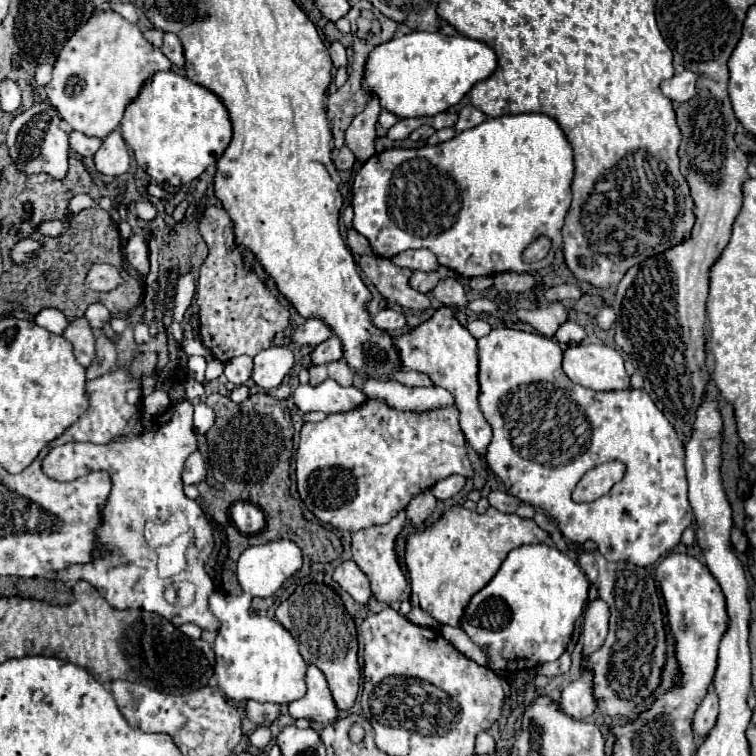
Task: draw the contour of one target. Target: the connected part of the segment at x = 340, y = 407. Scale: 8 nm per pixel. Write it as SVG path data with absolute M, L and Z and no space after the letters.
M326 379L324 383L312 387L310 383L298 385L292 393L296 407L302 413L324 411L324 413L344 413L362 405L368 397L354 385L342 387L336 381Z

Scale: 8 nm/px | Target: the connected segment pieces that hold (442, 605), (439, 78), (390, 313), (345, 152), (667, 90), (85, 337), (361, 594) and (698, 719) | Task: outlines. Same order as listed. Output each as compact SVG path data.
M452 505L432 525L422 525L408 535L404 563L410 575L412 593L418 595L420 609L430 613L442 625L458 625L466 601L494 577L506 553L526 543L544 543L548 533L540 529L534 519L518 517L516 513L502 513L488 507L484 513L470 511L462 505Z
M412 31L402 37L394 37L386 43L376 45L364 65L364 81L362 89L368 91L370 95L376 95L382 109L394 113L398 119L408 119L408 117L434 117L448 107L456 105L470 89L474 83L490 77L496 69L496 57L494 51L480 41L456 35L456 37L446 37L440 33L428 33L428 31Z
M384 309L380 311L378 315L372 317L372 323L384 331L396 331L396 329L402 329L406 325L406 317L404 313L400 311L394 311L394 309Z
M342 147L338 151L338 157L336 157L336 168L339 171L351 170L355 163L354 154L348 149L348 147Z
M682 71L672 79L662 81L660 91L674 103L690 101L696 95L696 75L692 71Z
M82 317L82 319L76 319L72 321L64 333L62 333L74 347L74 357L76 361L82 365L82 367L88 367L94 359L94 331L90 329L88 321Z
M344 561L334 569L334 581L346 591L350 593L358 603L366 605L368 599L372 599L372 591L370 591L370 581L368 577L360 571L360 567L354 561Z
M710 691L704 699L702 699L702 703L700 703L700 707L696 709L696 713L694 713L694 731L698 733L698 735L708 735L708 731L714 727L714 723L716 723L716 717L718 717L718 697L716 697L716 693L714 691Z

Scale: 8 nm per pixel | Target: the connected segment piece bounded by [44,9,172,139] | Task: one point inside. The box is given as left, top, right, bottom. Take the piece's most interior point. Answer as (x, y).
(99, 71)

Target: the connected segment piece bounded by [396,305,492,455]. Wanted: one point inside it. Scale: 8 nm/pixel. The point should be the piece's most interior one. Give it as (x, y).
(441, 347)

